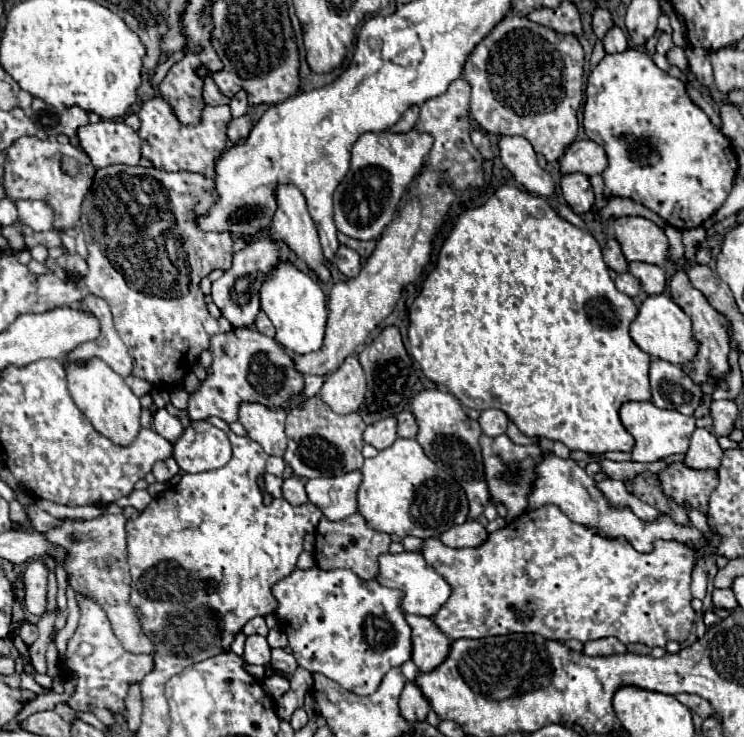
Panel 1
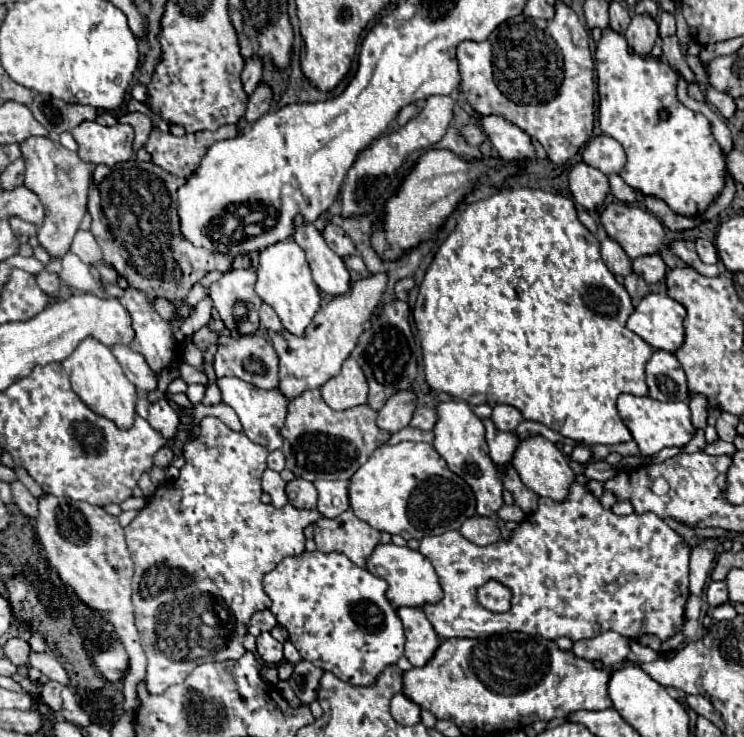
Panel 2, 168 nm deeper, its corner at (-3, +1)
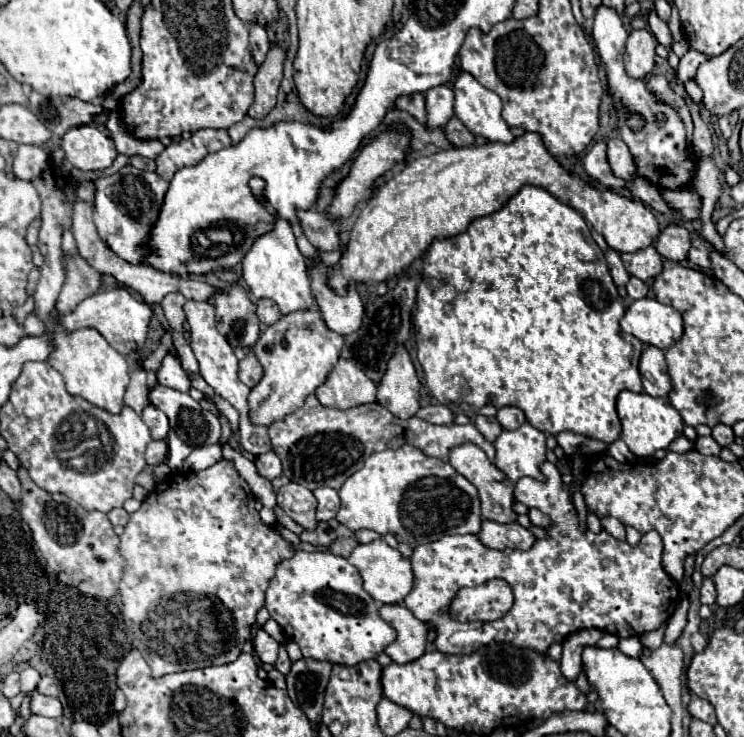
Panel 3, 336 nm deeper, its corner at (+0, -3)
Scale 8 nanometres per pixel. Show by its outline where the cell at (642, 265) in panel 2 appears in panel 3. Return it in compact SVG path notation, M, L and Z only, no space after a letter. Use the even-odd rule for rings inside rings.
M653 246L633 252L633 254L621 254L621 258L623 258L627 272L639 280L655 278L663 268L663 258L657 254Z

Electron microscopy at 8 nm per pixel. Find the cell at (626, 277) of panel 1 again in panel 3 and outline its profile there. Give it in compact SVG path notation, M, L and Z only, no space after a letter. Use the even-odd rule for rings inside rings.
M631 278L625 288L627 288L627 294L633 300L639 300L639 298L645 298L647 296L647 284L643 280L639 280L639 278Z

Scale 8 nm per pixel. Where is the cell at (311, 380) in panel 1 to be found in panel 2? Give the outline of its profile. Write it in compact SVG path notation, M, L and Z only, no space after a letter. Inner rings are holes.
M216 378L216 386L220 388L222 400L226 404L230 404L240 422L242 422L242 432L256 444L264 446L268 452L272 450L280 450L282 448L282 426L284 426L284 418L286 418L286 408L288 408L288 400L278 392L278 390L262 390L254 384L242 382L240 378Z

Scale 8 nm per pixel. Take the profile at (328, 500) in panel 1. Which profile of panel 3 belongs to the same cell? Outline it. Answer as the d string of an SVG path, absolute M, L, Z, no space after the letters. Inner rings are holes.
M321 486L317 490L313 490L319 506L317 506L317 520L331 520L335 518L341 502L339 502L339 494L329 488L329 486Z

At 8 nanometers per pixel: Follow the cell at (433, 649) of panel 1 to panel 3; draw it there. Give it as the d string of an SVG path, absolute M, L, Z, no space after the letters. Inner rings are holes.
M403 604L399 606L381 606L381 618L391 624L397 632L397 640L387 646L385 654L397 664L409 664L425 654L429 640L427 640L427 626L417 620L411 610Z

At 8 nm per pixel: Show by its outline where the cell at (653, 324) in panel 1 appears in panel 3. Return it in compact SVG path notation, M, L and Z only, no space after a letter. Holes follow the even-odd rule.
M655 298L635 300L621 318L621 330L633 334L643 344L667 350L683 336L681 314Z

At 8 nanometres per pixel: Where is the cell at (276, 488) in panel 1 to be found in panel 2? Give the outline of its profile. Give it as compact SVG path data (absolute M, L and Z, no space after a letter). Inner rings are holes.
M266 468L264 474L262 474L262 490L266 494L270 494L270 498L272 498L270 504L274 508L282 508L288 502L284 488L286 488L286 482L280 478L280 474L270 470L270 468Z

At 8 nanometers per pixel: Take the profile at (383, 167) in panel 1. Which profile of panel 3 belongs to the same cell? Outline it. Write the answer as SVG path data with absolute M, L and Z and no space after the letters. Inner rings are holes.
M437 86L435 90L427 90L425 108L427 108L427 128L437 130L445 128L447 122L455 116L455 96L449 86Z

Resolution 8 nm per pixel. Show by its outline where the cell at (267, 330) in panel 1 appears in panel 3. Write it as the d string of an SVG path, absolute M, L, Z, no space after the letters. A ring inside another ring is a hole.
M263 298L263 300L257 302L257 316L259 316L259 320L261 320L265 326L273 326L273 324L281 318L279 308L275 306L275 302L271 302L271 300L267 300L267 298Z

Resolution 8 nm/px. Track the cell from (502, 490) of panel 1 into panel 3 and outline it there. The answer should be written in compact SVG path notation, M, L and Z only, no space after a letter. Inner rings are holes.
M477 416L475 418L475 426L477 430L485 436L485 440L489 440L491 444L497 440L497 436L501 434L501 426L495 422L495 418L485 418L485 416Z

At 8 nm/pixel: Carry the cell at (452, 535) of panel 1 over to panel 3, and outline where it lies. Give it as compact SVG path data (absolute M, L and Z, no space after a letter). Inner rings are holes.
M483 520L477 536L483 546L495 548L495 550L505 550L505 548L527 550L531 548L531 542L535 542L535 536L527 528L519 526L517 522L497 524L491 520Z

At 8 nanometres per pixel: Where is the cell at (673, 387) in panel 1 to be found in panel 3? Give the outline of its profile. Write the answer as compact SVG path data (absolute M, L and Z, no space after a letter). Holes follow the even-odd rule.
M647 346L639 360L639 372L643 376L643 390L649 396L667 398L669 392L673 390L663 350L655 346Z

